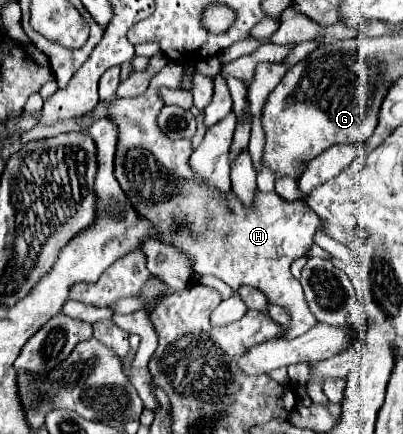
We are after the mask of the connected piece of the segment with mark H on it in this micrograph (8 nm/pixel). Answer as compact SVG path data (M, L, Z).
M170 61L152 79L144 95L110 101L110 115L106 119L112 119L118 131L114 175L132 207L164 231L160 241L182 247L190 257L194 257L194 269L198 275L214 275L234 291L242 285L260 289L270 303L284 307L288 317L292 317L282 339L294 339L314 327L316 319L306 307L300 281L296 281L290 273L290 263L310 249L312 237L320 229L320 219L306 205L306 201L290 203L280 199L276 193L260 191L254 207L246 213L232 193L222 205L212 199L212 189L194 181L194 173L188 167L188 159L192 155L190 139L168 139L162 135L156 121L160 109L164 107L156 95L156 87L164 85L178 89L180 75L182 65Z

